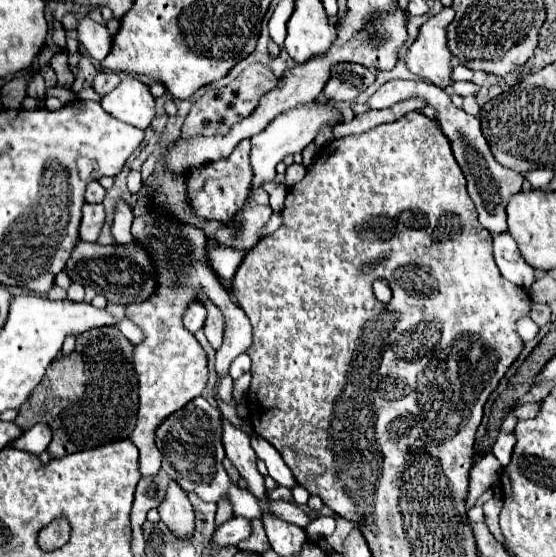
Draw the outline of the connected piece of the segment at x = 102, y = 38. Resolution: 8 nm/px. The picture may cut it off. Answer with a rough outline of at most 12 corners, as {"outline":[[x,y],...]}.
{"outline":[[80,21],[78,39],[90,57],[102,61],[112,47],[106,25]]}

